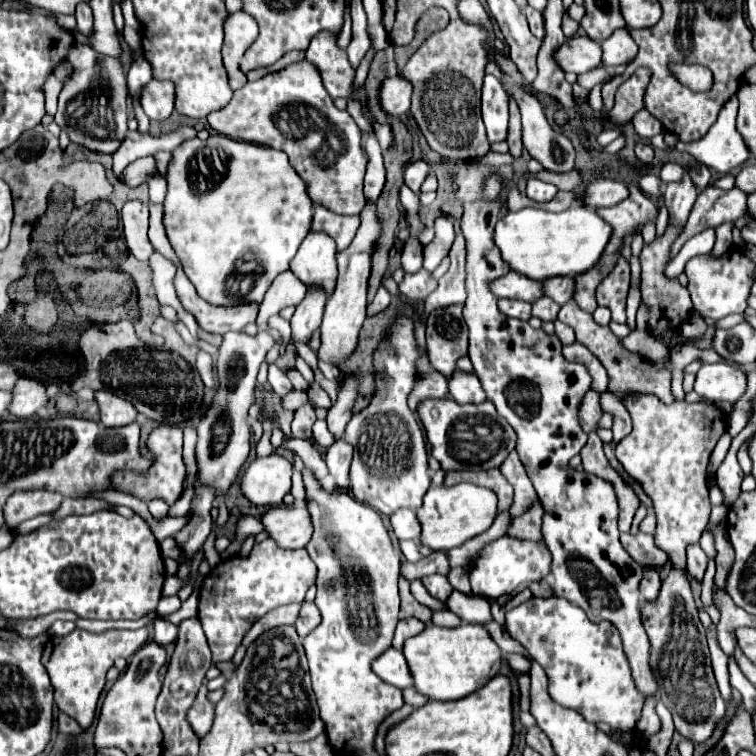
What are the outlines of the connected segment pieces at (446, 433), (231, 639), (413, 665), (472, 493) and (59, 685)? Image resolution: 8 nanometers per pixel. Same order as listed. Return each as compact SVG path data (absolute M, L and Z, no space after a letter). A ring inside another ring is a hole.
M427 398L419 404L417 416L423 422L431 456L439 460L443 470L489 470L497 468L509 450L515 448L515 432L501 418L495 406L485 400L483 404L457 404L451 398Z
M265 538L253 546L249 558L231 556L207 574L199 596L199 620L203 624L213 662L227 662L241 644L245 630L265 612L283 604L301 604L305 592L315 584L317 568L309 554L299 550L281 550Z
M429 624L421 634L405 642L403 656L413 676L415 690L439 702L459 700L479 690L497 674L501 666L501 652L481 624L461 624L457 628Z
M457 484L451 488L431 486L423 498L423 506L417 510L417 520L421 524L419 544L431 550L451 550L487 530L495 516L497 496L487 488L475 484Z
M147 628L141 630L107 630L91 634L87 630L73 630L63 638L51 636L43 650L43 666L47 668L53 688L55 704L61 712L73 716L85 730L93 724L97 712L97 700L105 686L105 674L113 666L115 658L131 658L149 638Z

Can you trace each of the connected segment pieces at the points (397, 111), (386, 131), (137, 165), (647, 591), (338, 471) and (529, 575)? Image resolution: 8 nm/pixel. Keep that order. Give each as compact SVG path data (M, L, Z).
M385 78L379 88L379 106L389 116L405 116L411 104L411 86L403 78Z
M373 124L375 126L375 132L377 132L377 140L381 144L383 150L389 150L391 142L393 142L393 134L391 134L391 128L389 126L379 126L379 124Z
M145 156L145 158L139 158L139 160L131 162L131 164L125 168L121 180L123 180L129 188L135 188L135 186L143 184L151 172L157 172L157 170L155 170L155 160L153 160L151 156Z
M647 568L643 574L643 580L639 582L639 592L645 600L657 598L657 590L661 588L661 578L655 568Z
M339 438L329 450L327 450L327 468L329 474L335 478L339 488L349 486L349 462L353 456L353 446L349 446L343 438Z
M501 536L495 542L487 544L479 558L473 564L471 572L471 594L477 596L487 596L497 600L503 594L513 592L521 584L529 584L533 580L541 580L543 576L549 574L549 550L541 542L525 542L525 540L515 540L509 536Z

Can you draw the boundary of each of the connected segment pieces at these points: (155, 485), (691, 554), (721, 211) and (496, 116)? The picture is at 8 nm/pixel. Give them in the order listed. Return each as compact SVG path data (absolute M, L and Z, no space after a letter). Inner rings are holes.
M161 422L159 426L155 426L147 438L147 450L153 456L153 464L137 473L137 470L129 470L129 468L121 468L115 470L111 476L111 486L113 488L127 488L127 494L140 498L143 502L149 500L164 500L171 507L181 496L183 484L187 478L187 470L185 470L185 462L183 462L183 430L181 424L165 424Z
M699 544L687 546L687 572L693 578L703 578L705 568L707 568L707 556L701 550L701 546Z
M707 186L703 192L699 192L683 234L671 247L669 261L678 254L689 236L703 232L705 228L717 228L723 222L735 222L737 218L745 216L745 198L747 194L737 188L725 192L721 188Z
M486 74L481 89L481 114L489 142L501 142L507 138L507 114L509 100L501 82L491 74Z

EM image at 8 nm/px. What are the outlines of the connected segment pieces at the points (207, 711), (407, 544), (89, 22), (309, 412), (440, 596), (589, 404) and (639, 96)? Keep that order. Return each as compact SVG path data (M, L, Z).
M205 686L199 688L195 702L187 710L187 722L197 736L203 736L209 732L209 726L213 724L213 704L207 700L207 688Z
M403 540L399 541L399 546L403 555L409 562L415 563L423 558L421 552L419 552L418 544L415 542L411 540Z
M89 4L77 6L75 18L77 18L77 30L79 30L79 32L87 38L87 42L89 42L89 38L91 38L91 34L93 34L93 14L91 14Z
M301 406L301 408L297 408L295 410L295 418L291 422L291 436L307 440L309 444L315 444L313 432L311 432L313 422L315 422L315 410L313 410L313 406Z
M431 574L431 576L423 576L421 578L423 586L429 590L429 594L441 602L447 600L447 596L451 594L451 586L449 586L449 580L447 576L443 574Z
M589 390L585 396L583 396L583 400L581 400L581 404L579 404L579 424L581 424L581 428L585 430L585 432L589 432L589 430L597 430L597 422L599 422L599 418L601 418L601 408L599 408L599 394L597 392L593 392L593 390Z
M648 68L638 69L638 73L633 74L619 90L617 90L617 100L615 108L609 112L609 120L615 124L625 124L629 122L635 112L644 108L643 96L650 82L651 70Z

